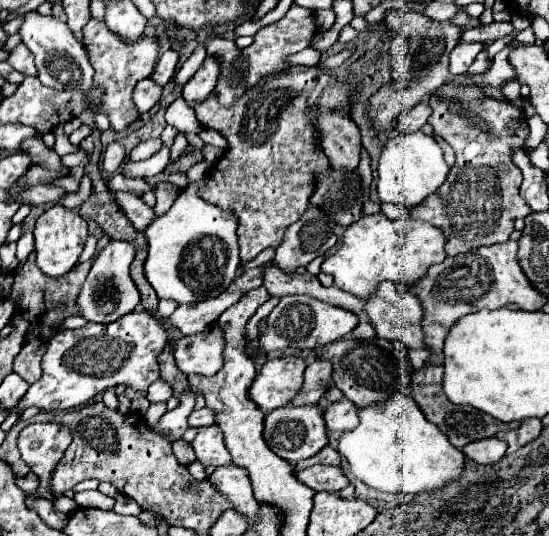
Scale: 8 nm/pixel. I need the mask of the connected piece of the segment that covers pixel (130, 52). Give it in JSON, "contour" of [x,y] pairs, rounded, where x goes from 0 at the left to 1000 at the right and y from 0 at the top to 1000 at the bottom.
{"contour":[[[168,34],[153,52],[153,86],[160,93],[164,119],[175,131],[171,160],[193,164],[182,209],[197,213],[200,235],[208,243],[226,243],[233,231],[240,231],[251,220],[251,205],[240,194],[240,164],[248,160],[251,149],[270,146],[281,131],[281,116],[284,116],[284,101],[288,101],[284,71],[259,67],[251,78],[230,82],[211,63],[204,63],[189,45],[182,45]]]}

